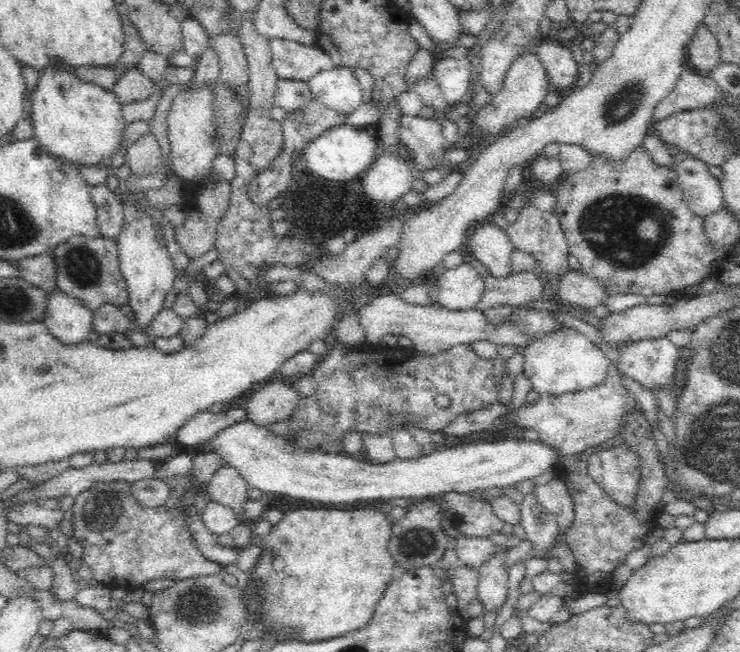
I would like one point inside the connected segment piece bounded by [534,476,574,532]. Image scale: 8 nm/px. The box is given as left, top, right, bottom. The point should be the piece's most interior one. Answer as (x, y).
(555, 497)

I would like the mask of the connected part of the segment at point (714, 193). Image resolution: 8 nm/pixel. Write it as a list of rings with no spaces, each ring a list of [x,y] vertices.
[[[688,156],[674,168],[681,195],[692,212],[707,217],[723,206],[723,190],[719,180],[712,176],[704,162]]]

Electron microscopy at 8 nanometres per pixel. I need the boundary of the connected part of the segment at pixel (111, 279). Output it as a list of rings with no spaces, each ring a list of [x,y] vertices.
[[[74,237],[55,248],[51,254],[57,266],[57,289],[83,303],[90,310],[96,310],[105,303],[114,306],[130,304],[129,290],[119,269],[118,245],[115,239],[86,239]]]

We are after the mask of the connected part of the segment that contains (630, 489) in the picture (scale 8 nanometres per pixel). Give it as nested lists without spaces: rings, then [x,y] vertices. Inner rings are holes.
[[[626,445],[591,454],[587,458],[587,473],[616,505],[635,504],[640,480],[638,455]]]

